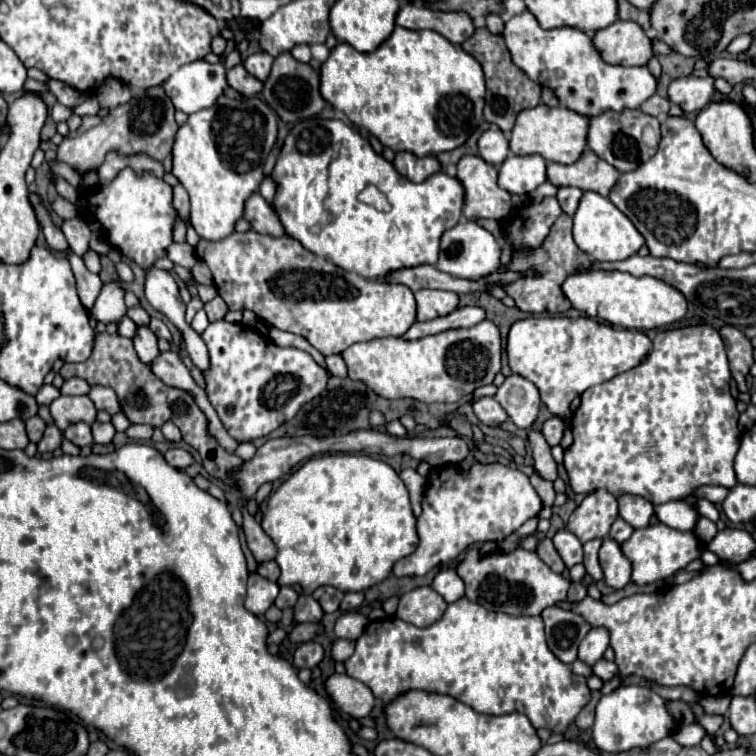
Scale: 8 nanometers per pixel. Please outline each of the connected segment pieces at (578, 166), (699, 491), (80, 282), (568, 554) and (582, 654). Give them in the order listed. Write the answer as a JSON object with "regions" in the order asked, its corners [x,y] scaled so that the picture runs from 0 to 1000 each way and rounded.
{"regions":[[[[774,197],[769,210],[758,218],[726,216],[724,237],[737,247],[766,247],[771,253],[787,253],[798,261],[806,258],[808,247],[816,242],[819,226],[803,213],[792,210],[782,197]]],[[[935,642],[935,644],[922,644],[917,649],[917,657],[930,657],[930,660],[935,660],[940,665],[954,665],[962,657],[962,652],[964,652],[964,647],[959,647],[959,644]]],[[[99,335],[91,337],[91,345],[94,345],[94,353],[97,353],[97,361],[99,361],[99,369],[102,369],[102,390],[110,401],[112,409],[120,409],[136,374],[131,369],[131,364],[123,364],[120,358],[115,358],[110,343]]],[[[739,702],[731,710],[731,718],[734,718],[734,726],[739,729],[739,734],[745,737],[745,745],[747,745],[750,753],[755,753],[758,747],[771,742],[771,721],[758,705]]],[[[798,829],[782,832],[776,837],[776,843],[766,853],[763,872],[769,872],[771,877],[776,877],[776,880],[784,882],[798,869],[798,864],[800,864],[803,856],[806,856],[806,837],[803,837],[803,832],[798,832]]]]}

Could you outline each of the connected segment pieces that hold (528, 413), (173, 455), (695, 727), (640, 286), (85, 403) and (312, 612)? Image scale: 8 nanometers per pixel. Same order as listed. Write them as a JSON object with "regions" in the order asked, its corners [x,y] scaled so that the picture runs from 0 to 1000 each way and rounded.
{"regions":[[[[673,496],[657,515],[657,533],[687,567],[700,567],[713,546],[713,515],[689,496]]],[[[224,594],[218,599],[218,607],[221,607],[224,615],[229,615],[234,620],[245,620],[245,618],[250,618],[258,610],[255,602],[250,597],[245,597],[245,594]]],[[[925,958],[899,959],[889,971],[890,978],[903,988],[915,988],[925,984],[935,972]]],[[[787,356],[779,361],[755,364],[742,382],[747,393],[755,398],[758,409],[827,435],[853,438],[853,435],[880,433],[893,425],[901,425],[909,414],[909,398],[903,396],[903,388],[877,374],[874,369],[858,364],[837,366],[835,361],[824,361],[824,358]]],[[[81,522],[65,538],[67,538],[67,549],[73,554],[73,562],[81,570],[86,570],[91,562],[104,560],[104,557],[120,562],[128,549],[128,541],[115,522],[110,522],[110,525]]],[[[398,787],[388,803],[390,824],[419,824],[427,819],[427,806],[411,787]]]]}

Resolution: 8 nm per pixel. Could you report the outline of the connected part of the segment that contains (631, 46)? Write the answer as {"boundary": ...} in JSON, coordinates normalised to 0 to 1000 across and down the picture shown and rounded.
{"boundary":[[[813,28],[808,36],[790,41],[784,57],[808,86],[851,89],[864,75],[861,52],[837,28]]]}

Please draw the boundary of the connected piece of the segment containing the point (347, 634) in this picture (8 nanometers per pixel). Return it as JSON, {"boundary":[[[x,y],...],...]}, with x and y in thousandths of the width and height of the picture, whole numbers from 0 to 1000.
{"boundary":[[[472,808],[454,811],[443,824],[443,840],[451,843],[451,845],[470,848],[478,840],[478,835],[483,832],[483,827],[485,827],[485,816],[483,813],[478,813]]]}

